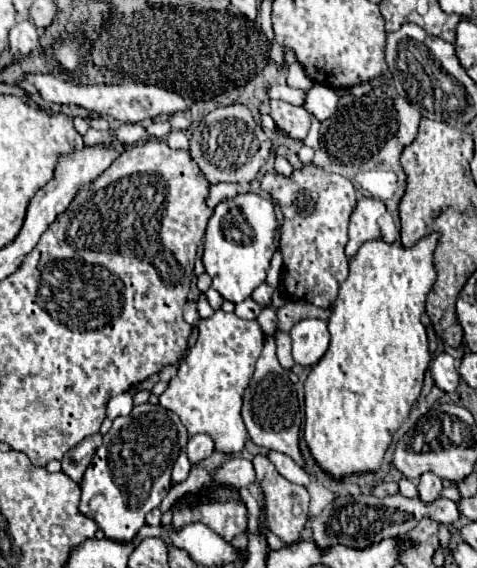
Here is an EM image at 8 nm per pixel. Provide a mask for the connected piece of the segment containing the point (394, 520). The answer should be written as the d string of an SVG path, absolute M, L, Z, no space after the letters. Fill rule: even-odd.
M357 494L357 496L337 496L319 516L311 518L311 540L315 546L355 546L357 550L363 550L363 546L371 546L375 542L381 542L383 538L395 538L401 532L409 532L417 526L421 518L433 518L441 524L453 524L459 520L459 510L453 500L439 498L433 504L423 502L417 498L405 498L401 494L393 494L387 498L375 498L371 494Z

